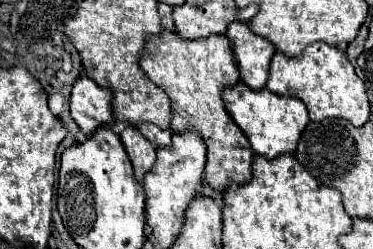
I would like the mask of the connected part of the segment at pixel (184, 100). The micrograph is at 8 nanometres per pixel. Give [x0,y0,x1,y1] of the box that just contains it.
[139,31,253,191]

